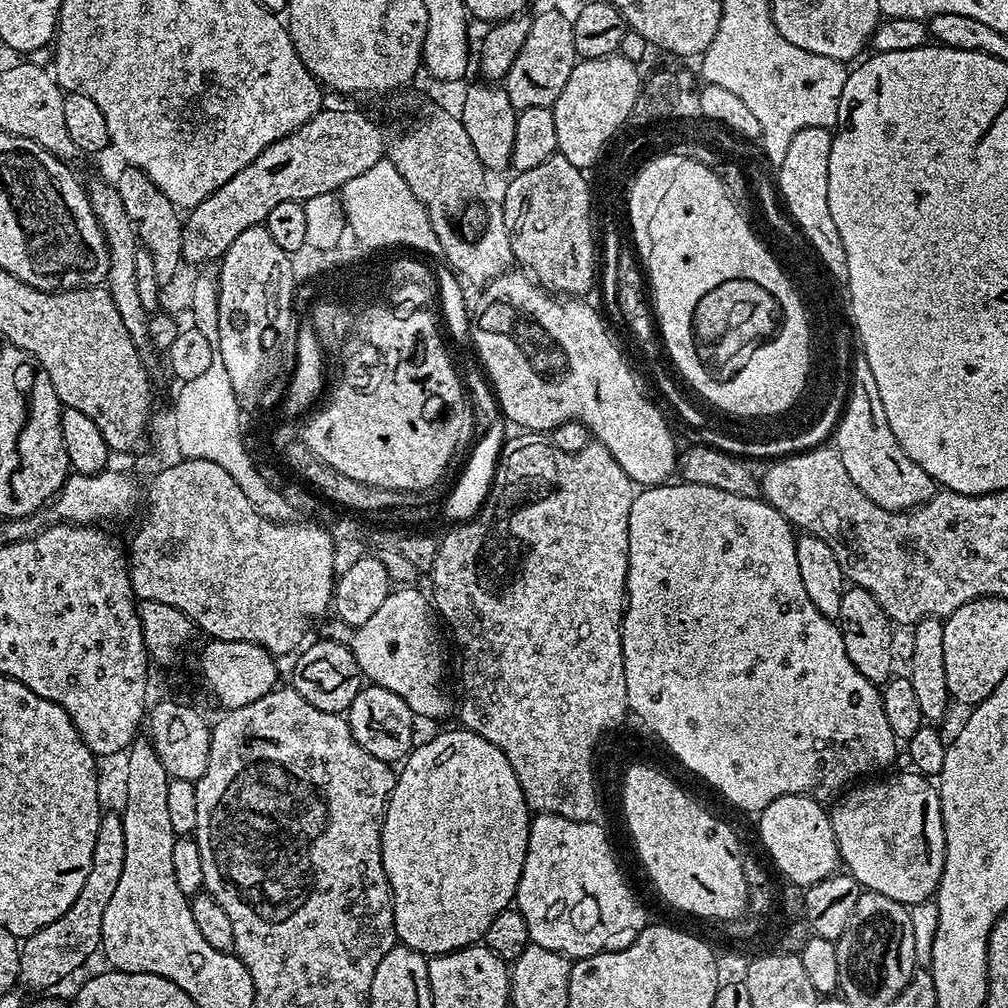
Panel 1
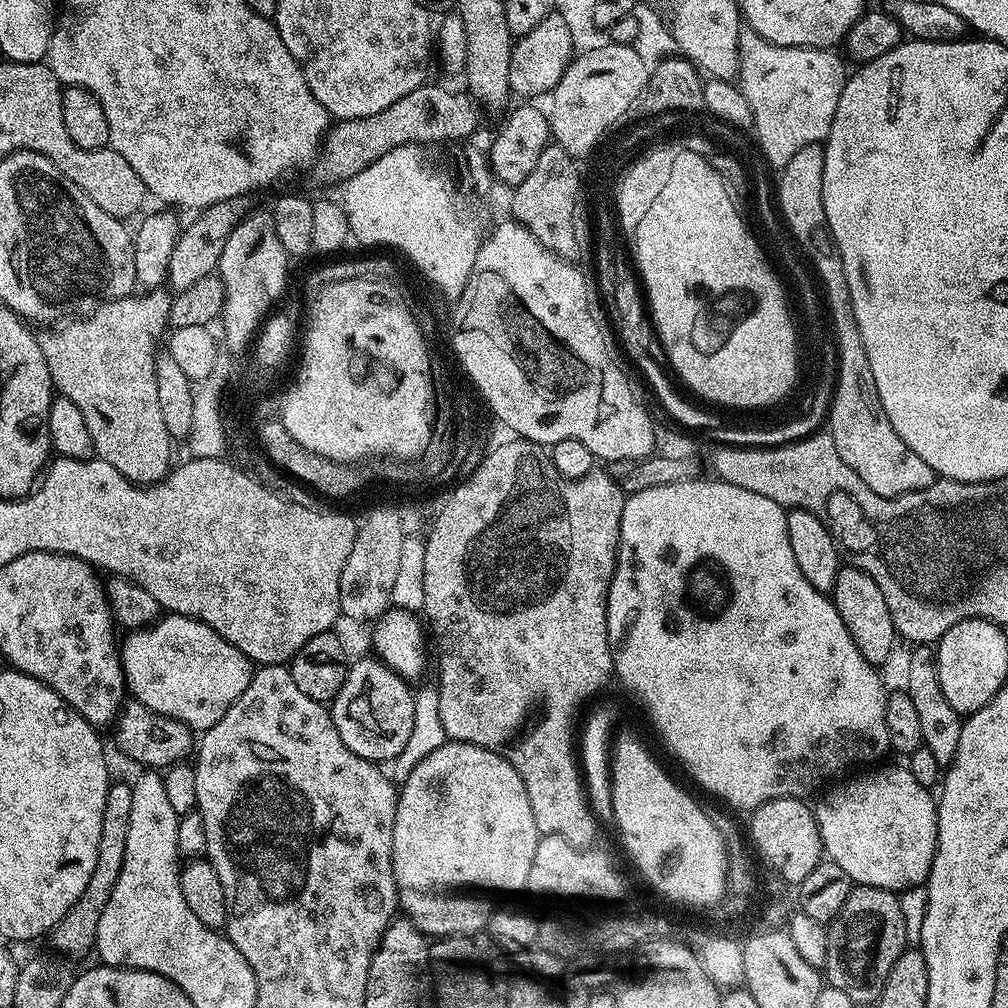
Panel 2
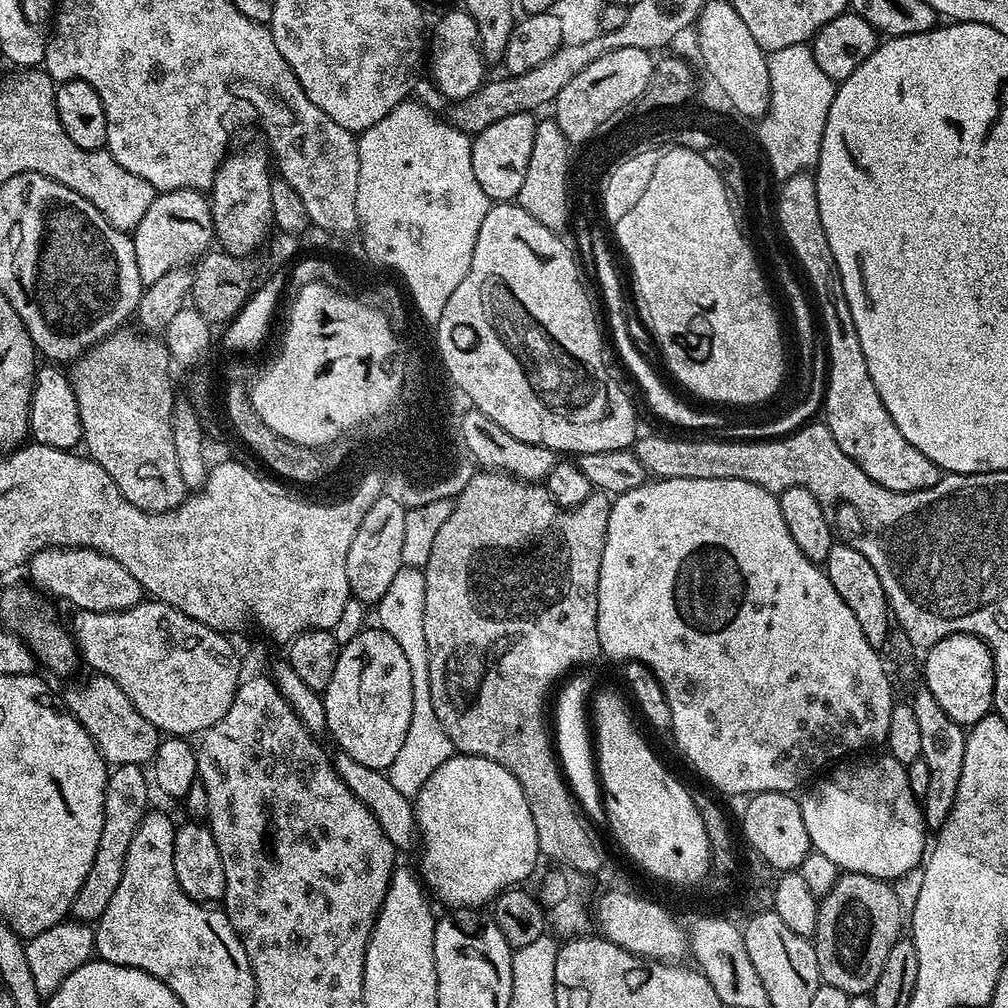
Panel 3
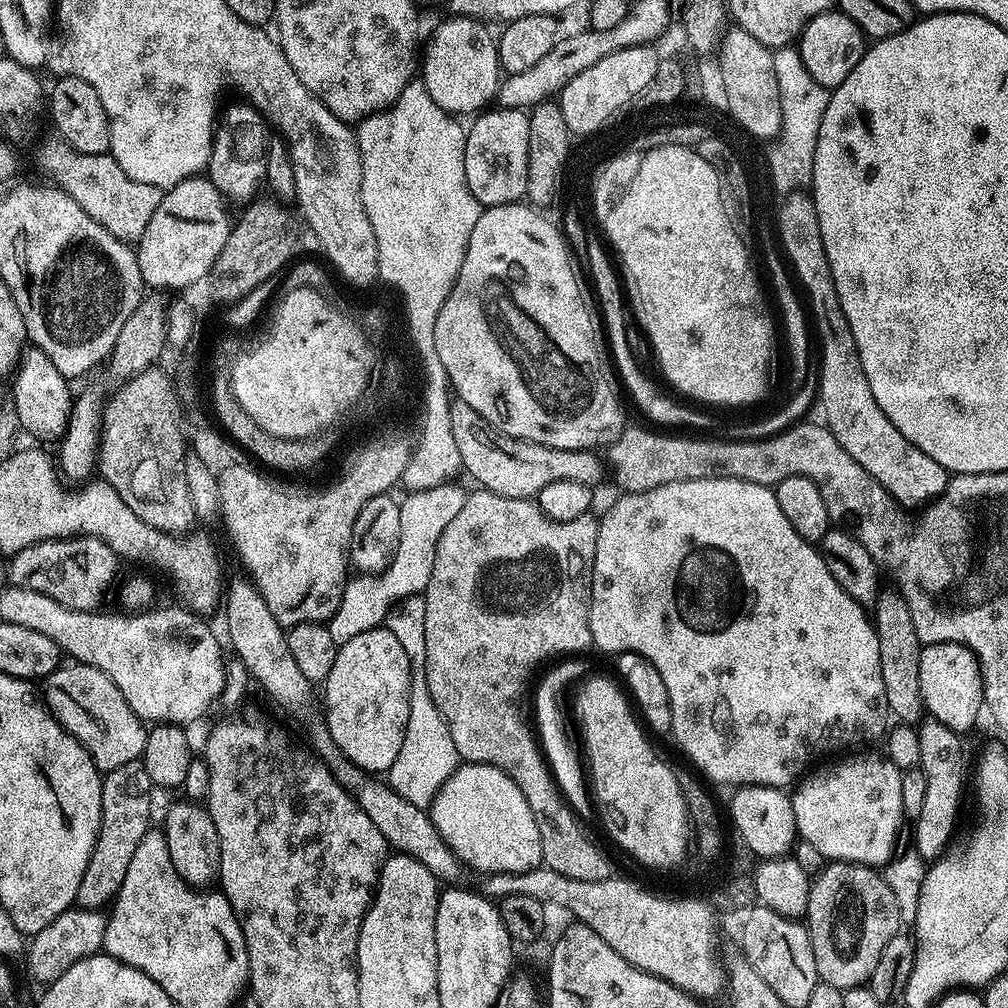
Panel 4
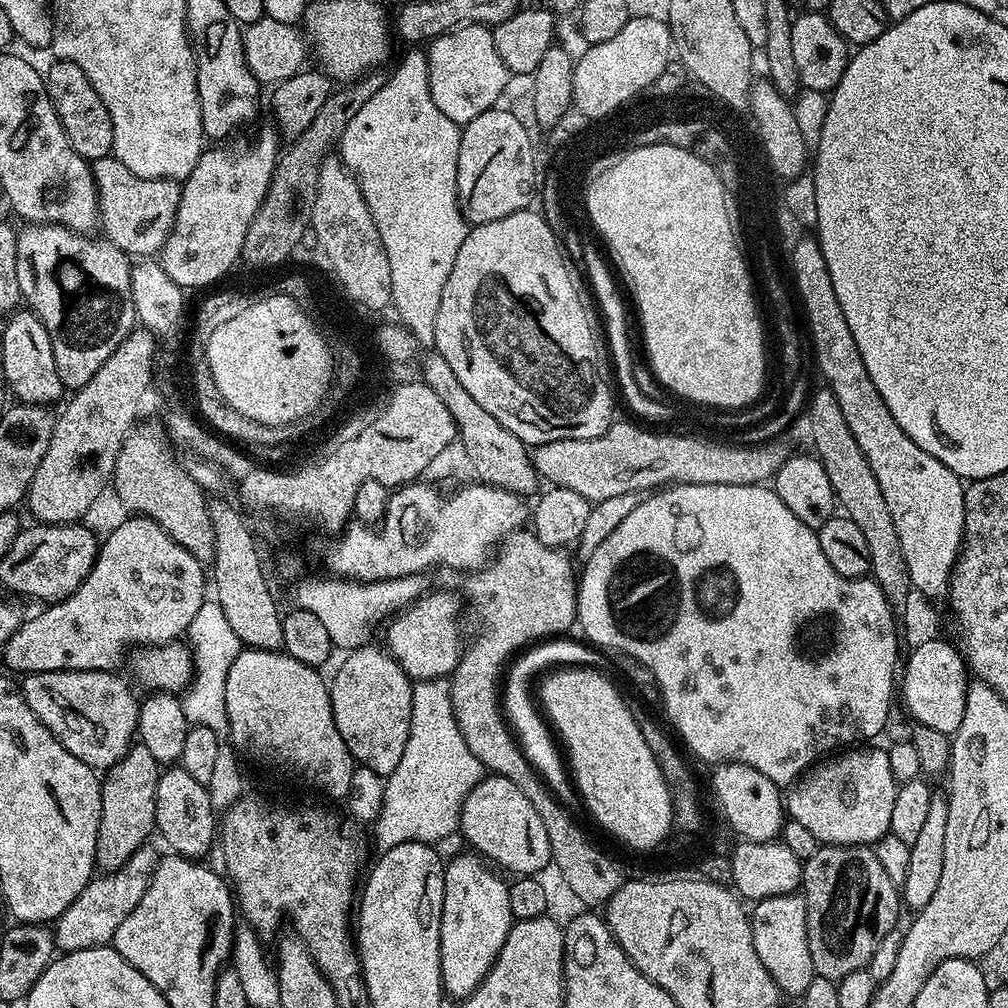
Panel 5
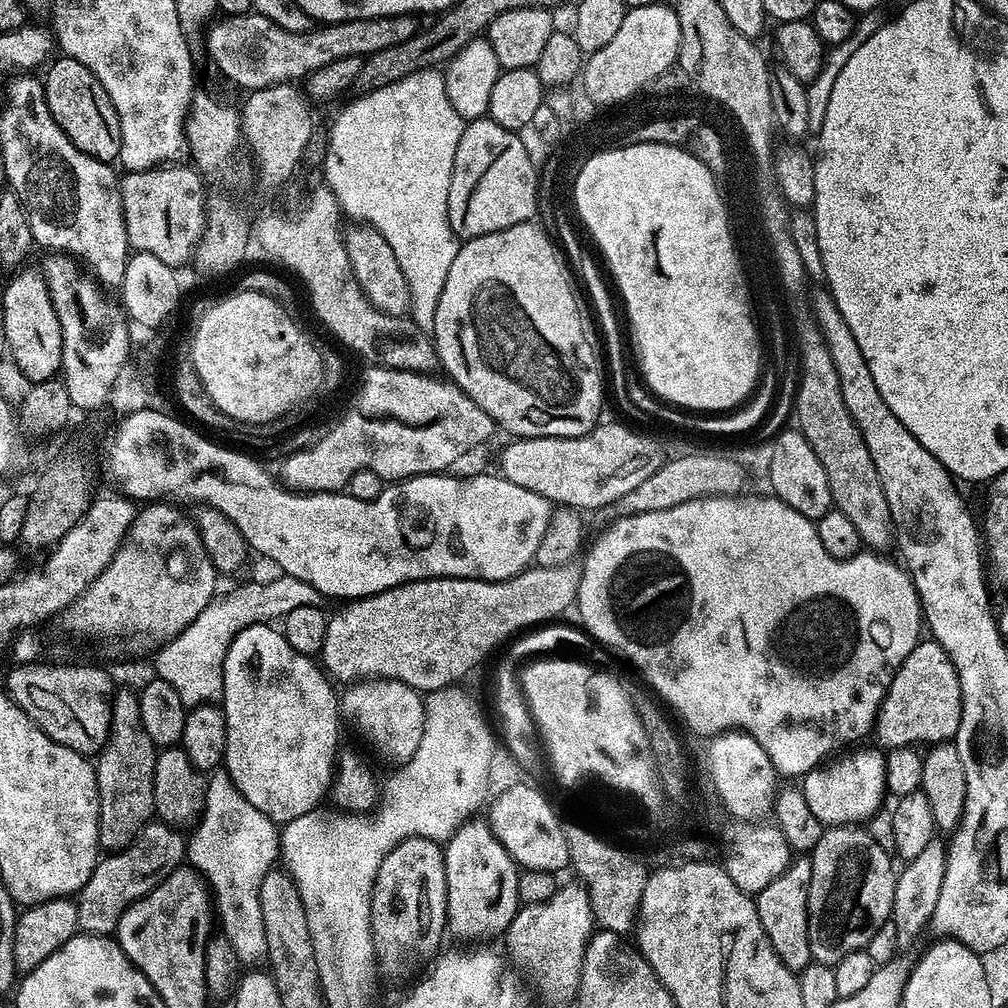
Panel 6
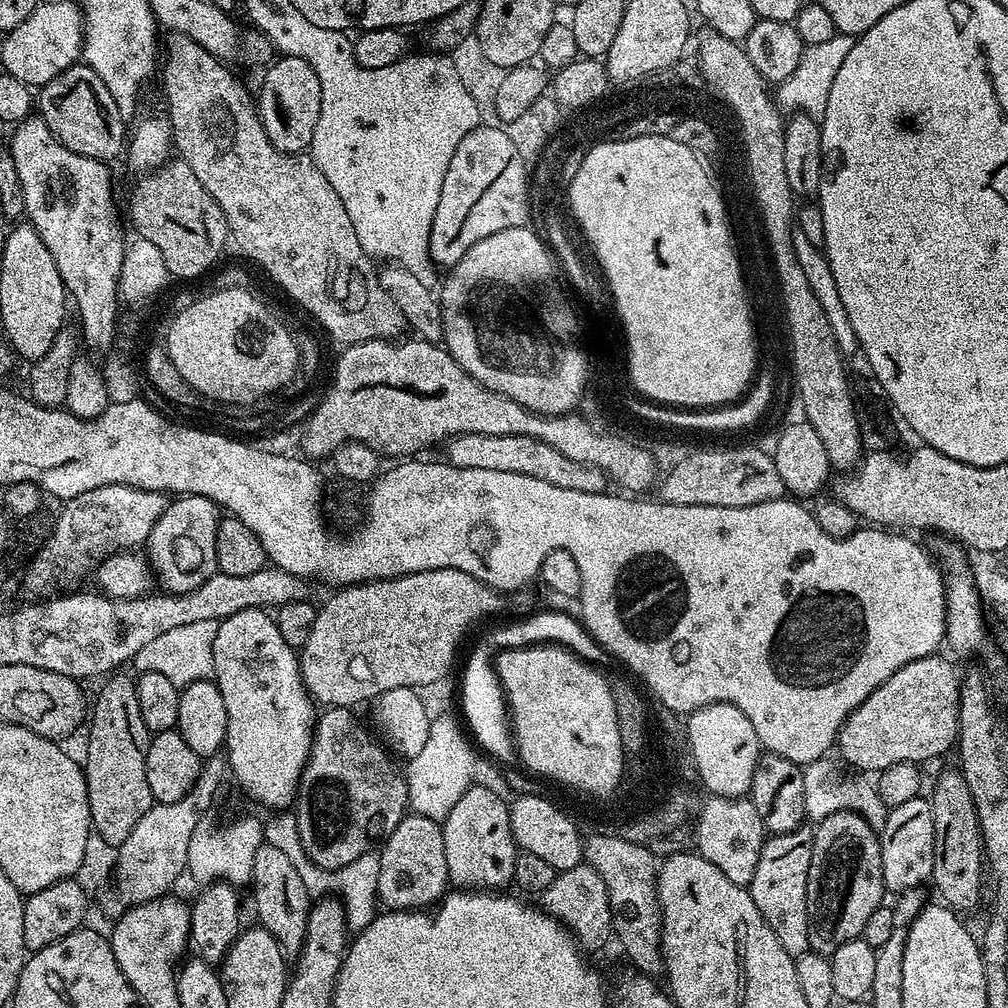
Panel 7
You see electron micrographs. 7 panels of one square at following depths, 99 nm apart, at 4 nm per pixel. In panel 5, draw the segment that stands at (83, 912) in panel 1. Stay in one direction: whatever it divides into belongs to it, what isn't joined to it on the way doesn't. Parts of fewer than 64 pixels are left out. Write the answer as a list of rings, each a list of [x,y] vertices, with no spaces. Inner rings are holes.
[[[136,742],[114,767],[103,773],[100,785],[102,814],[96,839],[96,868],[101,873],[118,870],[138,849],[149,843],[148,835],[153,835],[156,826],[156,791],[161,771],[161,765],[157,764],[154,757],[150,755],[150,750],[146,750],[144,744]]]

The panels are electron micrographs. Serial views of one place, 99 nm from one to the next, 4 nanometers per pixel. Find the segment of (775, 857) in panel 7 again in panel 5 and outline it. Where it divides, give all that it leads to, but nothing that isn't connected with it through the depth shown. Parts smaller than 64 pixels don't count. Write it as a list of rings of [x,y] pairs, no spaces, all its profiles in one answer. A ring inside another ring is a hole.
[[[789,894],[755,901],[751,909],[750,919],[754,934],[754,950],[758,950],[758,958],[762,958],[762,966],[774,978],[785,997],[803,997],[806,986],[810,986],[816,975],[814,962],[810,958],[808,931],[806,930],[806,906],[803,895]]]

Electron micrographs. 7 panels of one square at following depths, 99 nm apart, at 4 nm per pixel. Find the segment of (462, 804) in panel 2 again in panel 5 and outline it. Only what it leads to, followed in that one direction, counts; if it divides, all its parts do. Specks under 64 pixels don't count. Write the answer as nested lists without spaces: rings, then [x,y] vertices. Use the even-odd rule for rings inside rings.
[[[485,775],[474,790],[470,790],[460,811],[459,831],[464,832],[473,844],[469,845],[479,855],[492,862],[497,860],[502,867],[516,872],[514,874],[538,873],[552,858],[550,838],[546,838],[546,826],[542,818],[538,818],[538,810],[534,810],[530,798],[504,776]]]

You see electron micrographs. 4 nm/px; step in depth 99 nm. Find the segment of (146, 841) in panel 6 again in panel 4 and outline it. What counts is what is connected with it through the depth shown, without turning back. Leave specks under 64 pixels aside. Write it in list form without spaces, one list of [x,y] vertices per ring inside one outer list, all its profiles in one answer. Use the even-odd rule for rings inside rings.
[[[73,906],[66,909],[50,926],[38,930],[26,944],[26,955],[28,954],[28,968],[36,980],[41,980],[41,985],[47,986],[53,980],[58,979],[74,962],[78,962],[87,956],[97,955],[104,947],[104,935],[108,917],[103,911],[95,908],[82,908]]]

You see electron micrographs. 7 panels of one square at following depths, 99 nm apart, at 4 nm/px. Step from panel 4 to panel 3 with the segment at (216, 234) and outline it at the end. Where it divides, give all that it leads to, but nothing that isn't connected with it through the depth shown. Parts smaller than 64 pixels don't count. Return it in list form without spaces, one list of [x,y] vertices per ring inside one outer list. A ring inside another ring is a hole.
[[[179,188],[173,192],[160,192],[150,202],[150,210],[131,233],[134,258],[138,258],[141,285],[158,281],[162,275],[199,261],[213,247],[212,206],[203,191]]]

